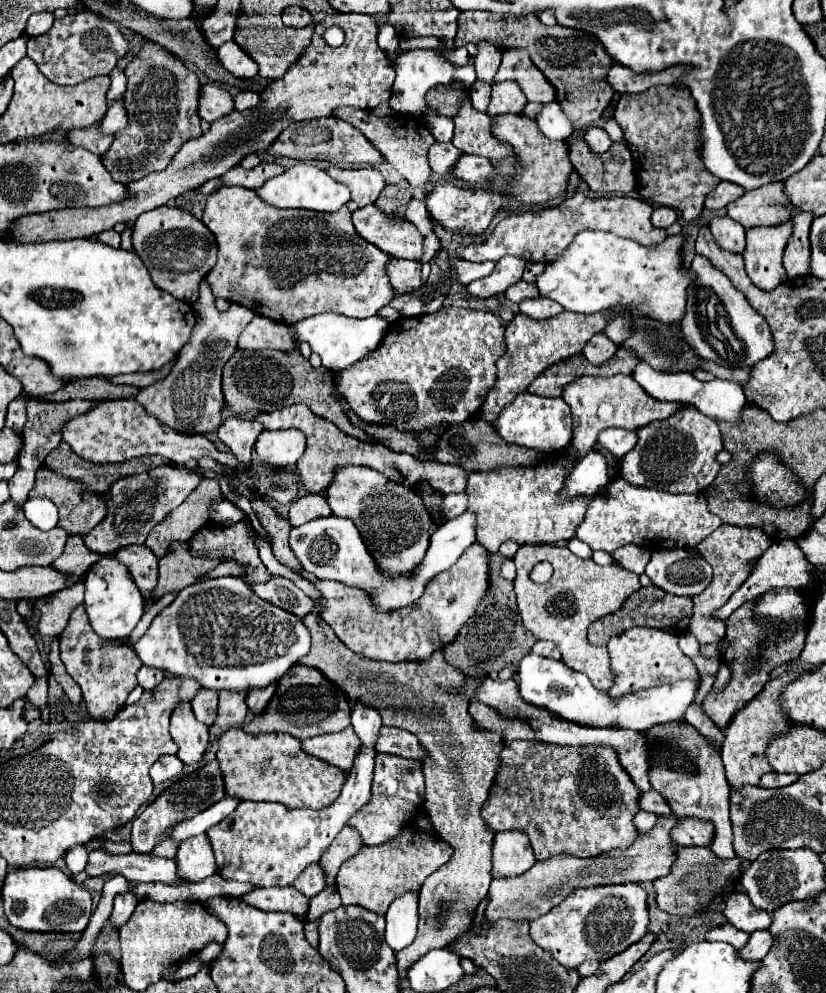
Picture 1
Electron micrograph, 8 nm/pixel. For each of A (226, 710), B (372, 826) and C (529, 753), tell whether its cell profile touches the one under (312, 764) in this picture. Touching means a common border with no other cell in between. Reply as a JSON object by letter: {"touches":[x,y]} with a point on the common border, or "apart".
{"A":{"touches":[231,727]},"B":"apart","C":"apart"}

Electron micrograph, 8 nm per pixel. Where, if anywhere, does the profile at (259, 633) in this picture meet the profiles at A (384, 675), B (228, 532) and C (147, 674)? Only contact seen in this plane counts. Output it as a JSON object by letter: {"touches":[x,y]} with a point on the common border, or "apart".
{"A":{"touches":[310,639]},"B":{"touches":[245,582]},"C":{"touches":[155,667]}}

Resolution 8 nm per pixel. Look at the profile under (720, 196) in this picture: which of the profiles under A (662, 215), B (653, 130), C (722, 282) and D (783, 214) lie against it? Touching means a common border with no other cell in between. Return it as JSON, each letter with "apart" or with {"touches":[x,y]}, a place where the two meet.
{"A":"apart","B":{"touches":[709,192]},"C":"apart","D":{"touches":[735,199]}}

